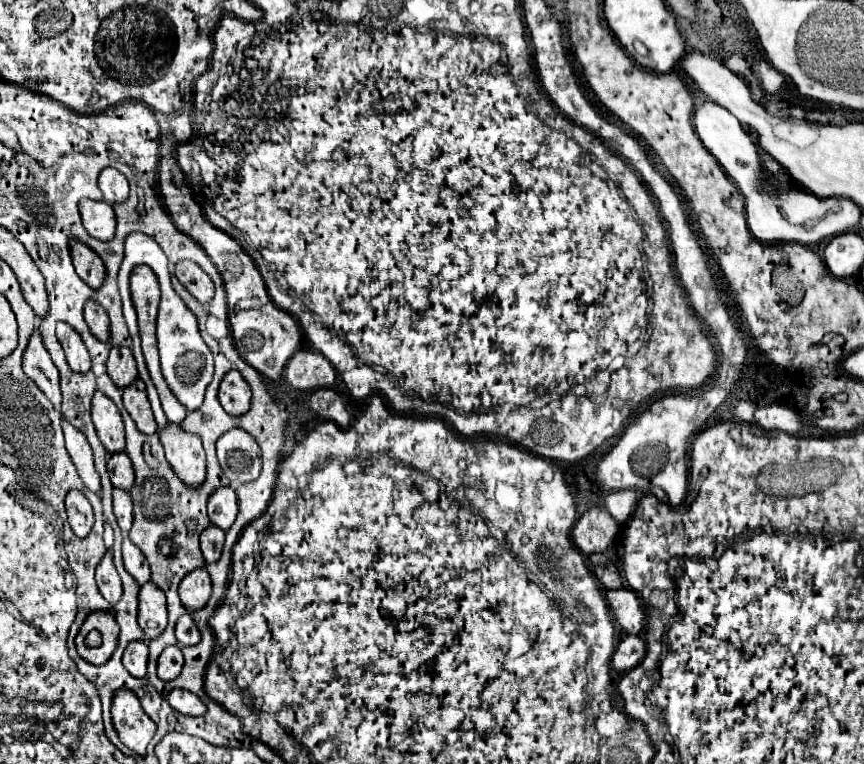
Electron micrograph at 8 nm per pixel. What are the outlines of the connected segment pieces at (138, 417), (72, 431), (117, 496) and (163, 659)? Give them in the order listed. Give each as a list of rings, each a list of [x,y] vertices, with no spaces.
[[[136,378],[122,392],[124,392],[124,406],[126,406],[128,414],[132,416],[132,420],[136,422],[138,430],[144,434],[154,434],[158,424],[152,416],[152,408],[150,408],[150,400],[146,396],[144,382],[140,378]]]
[[[66,418],[62,420],[62,430],[66,436],[66,450],[80,474],[80,478],[84,480],[86,488],[90,488],[92,492],[100,494],[100,478],[98,472],[94,468],[94,456],[92,456],[92,448],[86,440],[86,436],[74,428]]]
[[[114,490],[114,514],[122,532],[128,532],[132,526],[132,498],[126,490]]]
[[[168,646],[158,658],[158,676],[162,680],[174,680],[182,670],[184,658],[180,646]]]

